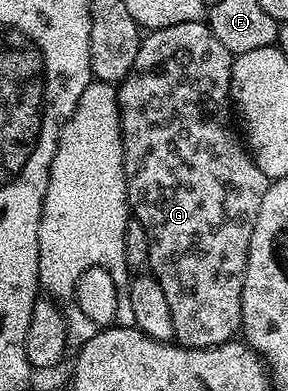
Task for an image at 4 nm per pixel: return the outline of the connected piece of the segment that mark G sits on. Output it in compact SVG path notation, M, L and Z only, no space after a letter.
M205 22L181 23L151 30L150 35L141 40L136 53L136 61L128 73L128 77L117 84L118 112L120 113L120 129L122 130L122 164L126 174L126 201L130 204L133 218L144 225L144 233L148 233L149 274L160 281L164 289L164 297L168 297L168 309L172 313L172 329L174 339L183 347L218 347L221 343L231 342L239 334L242 325L242 294L244 293L244 273L248 265L248 249L252 241L252 229L256 225L256 217L260 213L260 201L264 201L264 193L270 188L271 180L251 159L249 150L243 140L226 122L232 115L230 97L230 65L232 56L220 41L211 33Z

